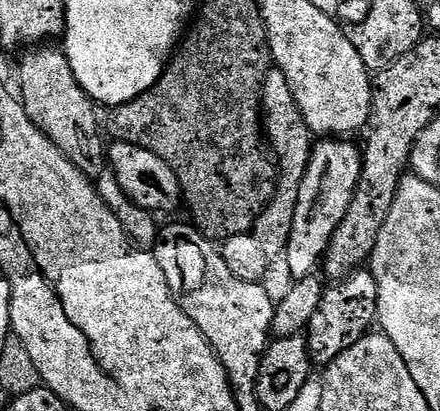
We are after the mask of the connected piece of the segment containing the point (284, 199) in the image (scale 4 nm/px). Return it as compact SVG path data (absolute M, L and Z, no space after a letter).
M277 67L271 68L262 85L262 128L269 152L278 167L278 186L273 199L256 219L252 235L266 258L274 259L285 254L290 242L292 219L296 219L296 199L300 199L300 183L304 183L312 152L312 134L308 123L292 95L292 87L288 87L288 79L284 79Z

